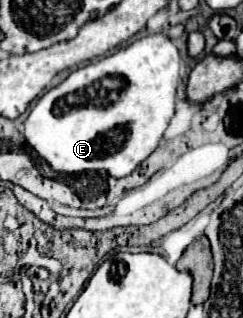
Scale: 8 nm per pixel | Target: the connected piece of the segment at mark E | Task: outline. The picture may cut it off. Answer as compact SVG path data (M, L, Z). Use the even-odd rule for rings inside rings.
M151 34L135 40L127 48L77 68L59 86L51 88L35 102L25 124L25 138L37 154L57 172L107 170L115 178L131 174L161 142L165 128L175 114L181 56L165 34Z

